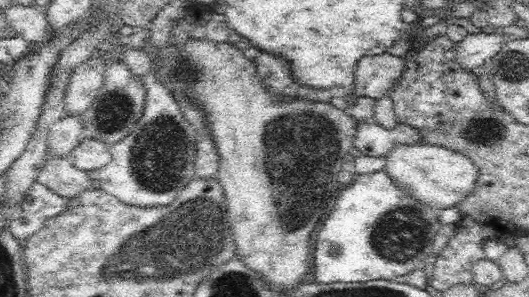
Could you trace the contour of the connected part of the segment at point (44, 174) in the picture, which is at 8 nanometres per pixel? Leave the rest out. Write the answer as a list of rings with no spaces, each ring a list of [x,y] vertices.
[[[43,167],[35,179],[50,188],[56,195],[73,198],[91,184],[88,172],[74,167]]]

